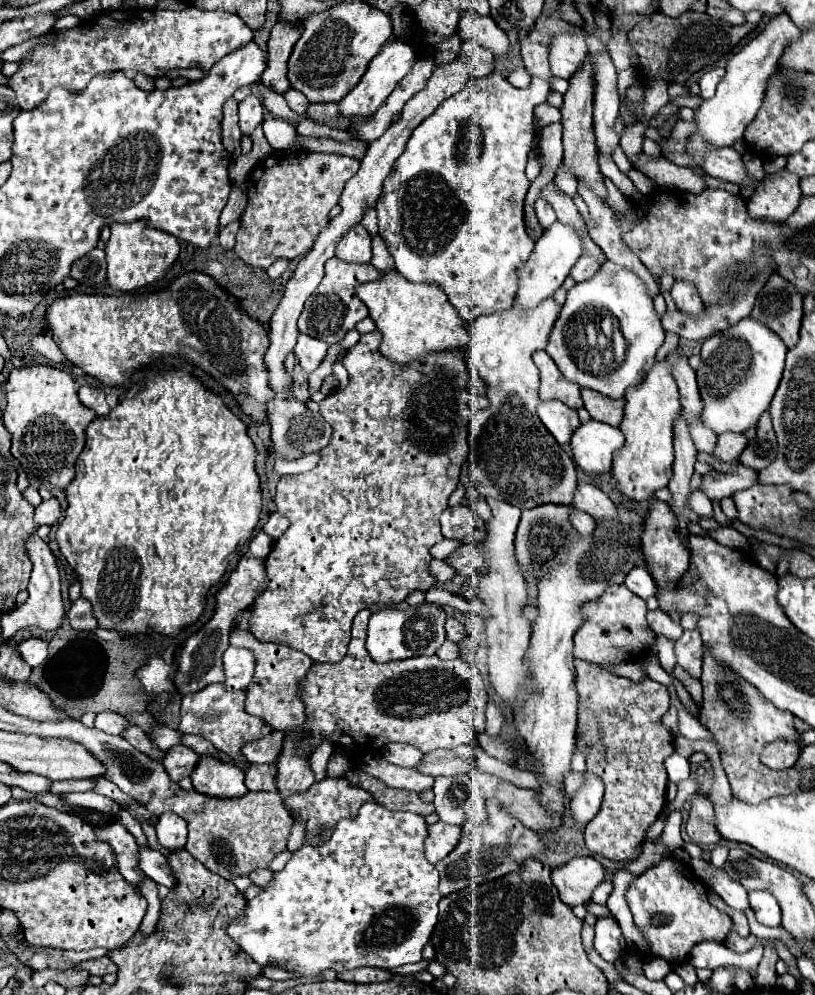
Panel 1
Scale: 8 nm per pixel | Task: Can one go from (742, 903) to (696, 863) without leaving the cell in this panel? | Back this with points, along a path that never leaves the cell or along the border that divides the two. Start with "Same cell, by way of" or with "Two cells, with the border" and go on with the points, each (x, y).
Same cell, by way of (737, 898)

